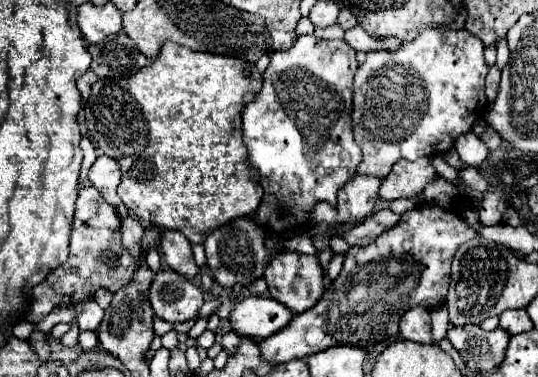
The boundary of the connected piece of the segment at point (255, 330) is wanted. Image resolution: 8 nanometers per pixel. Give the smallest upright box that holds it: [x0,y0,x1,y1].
[229,295,293,341]

